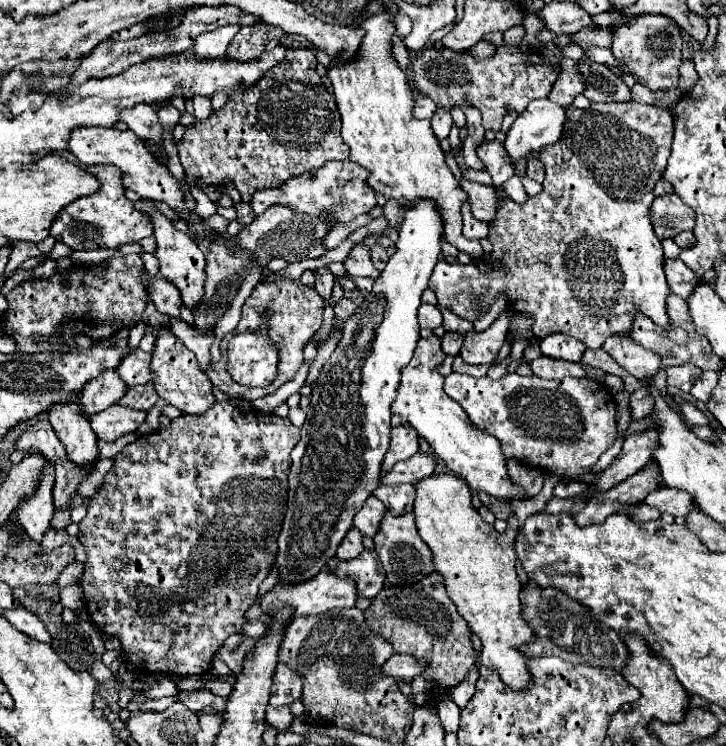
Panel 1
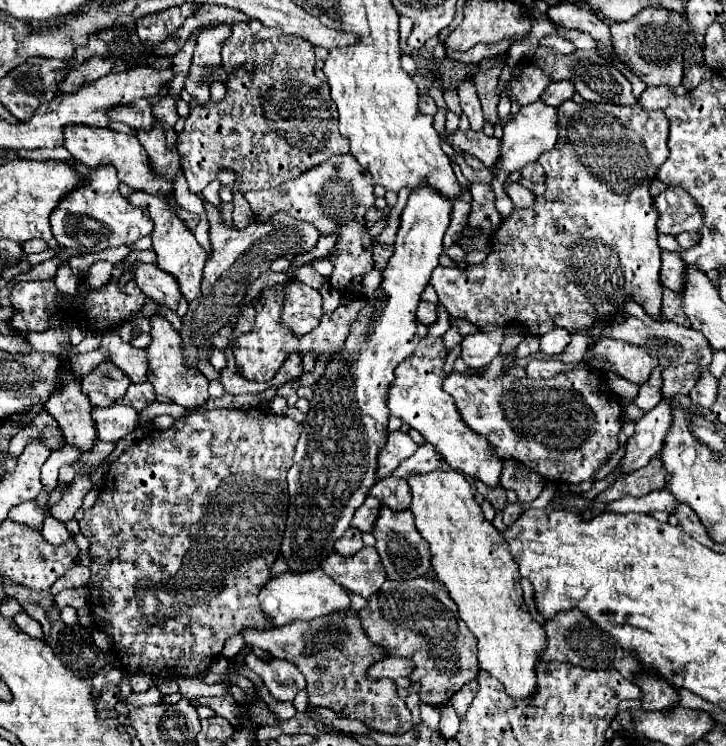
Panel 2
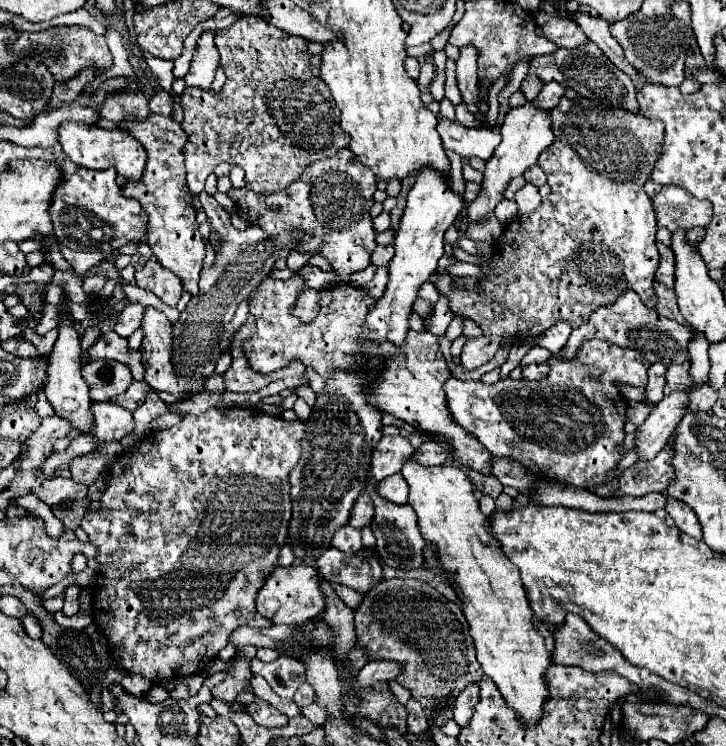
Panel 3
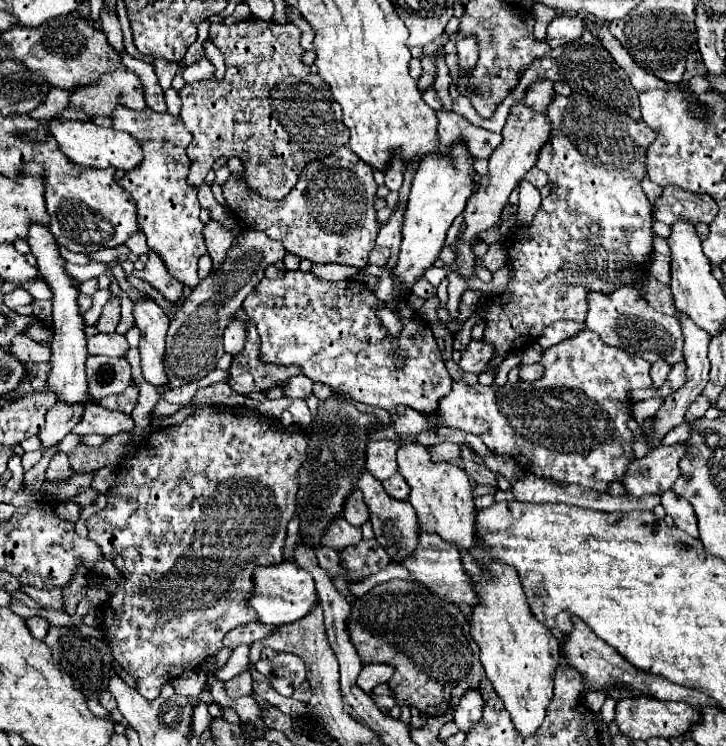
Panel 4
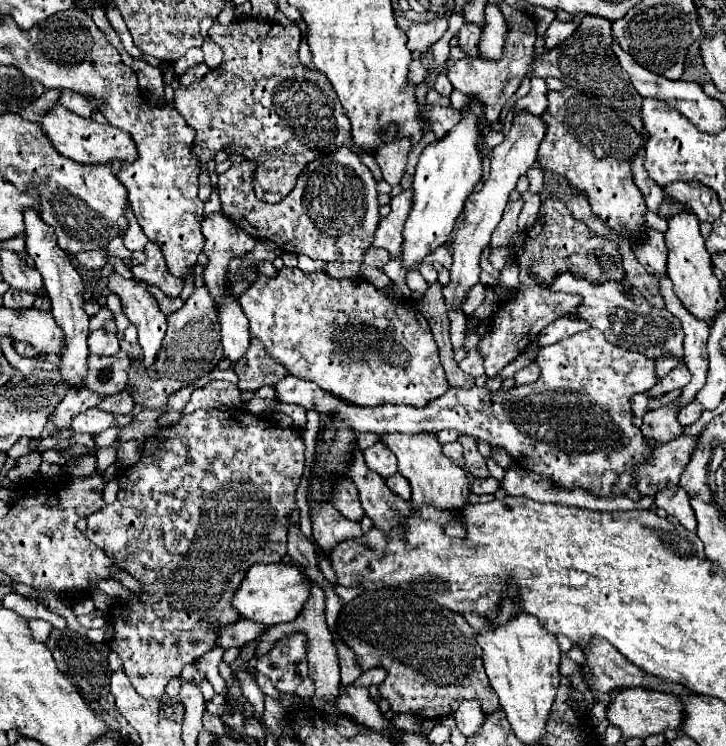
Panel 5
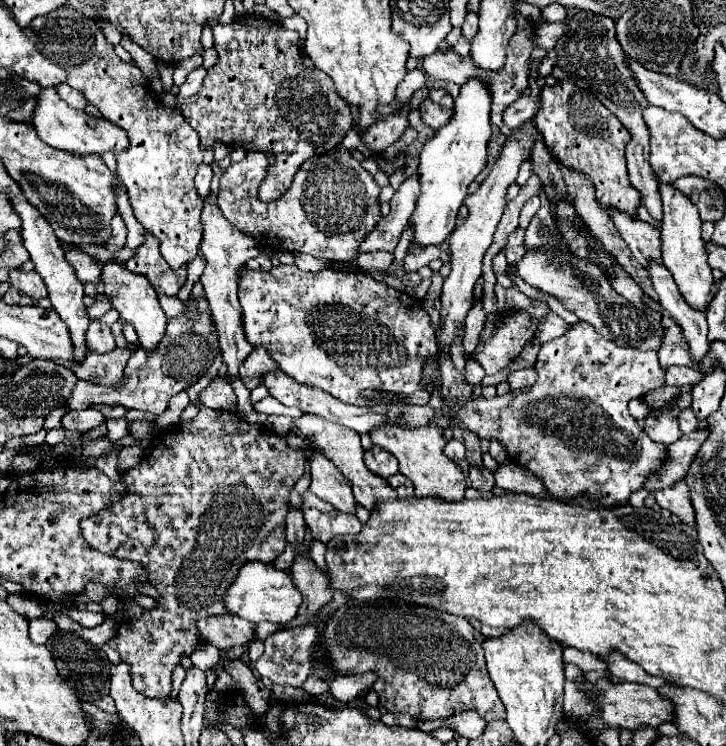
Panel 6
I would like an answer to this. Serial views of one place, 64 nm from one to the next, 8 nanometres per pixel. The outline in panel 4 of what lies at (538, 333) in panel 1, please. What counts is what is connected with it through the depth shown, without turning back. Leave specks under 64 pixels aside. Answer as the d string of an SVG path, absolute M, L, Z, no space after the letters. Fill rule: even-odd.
M576 92L570 96L556 94L546 110L546 116L552 122L552 130L548 142L540 150L536 166L546 172L550 182L556 182L558 188L542 200L534 220L528 226L518 224L510 236L510 242L506 242L512 276L504 294L494 296L488 300L488 304L478 306L486 310L484 342L494 346L494 356L508 356L514 350L528 348L536 342L542 330L556 320L584 322L586 292L612 292L620 284L634 284L636 274L628 270L628 264L638 262L644 266L642 262L648 258L648 252L652 252L652 204L640 188L640 176L646 176L646 148L656 138L656 132L650 130L642 120L628 120L628 116ZM592 222L600 224L598 234L588 230Z

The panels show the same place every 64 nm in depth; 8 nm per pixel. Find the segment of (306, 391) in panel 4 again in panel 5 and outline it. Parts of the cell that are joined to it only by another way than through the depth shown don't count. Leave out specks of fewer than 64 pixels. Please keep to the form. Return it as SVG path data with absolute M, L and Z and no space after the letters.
M588 328L584 332L566 336L550 346L544 346L544 372L540 378L530 386L514 386L512 390L498 390L496 394L486 392L484 388L452 388L444 396L432 400L426 408L416 406L396 406L396 404L382 404L372 408L362 408L348 404L328 392L322 392L312 382L286 376L274 384L276 398L286 404L300 404L306 410L316 410L318 414L330 416L334 420L346 422L354 432L438 432L438 430L458 430L460 434L472 434L480 440L486 440L490 446L504 448L516 464L524 464L528 470L544 470L544 474L556 484L566 490L584 488L600 498L610 496L624 496L630 488L636 486L634 474L640 464L644 464L654 446L650 446L634 424L634 416L630 410L630 398L638 392L646 392L660 382L656 374L656 360L648 358L640 352L624 350L616 344L610 344L600 330Z

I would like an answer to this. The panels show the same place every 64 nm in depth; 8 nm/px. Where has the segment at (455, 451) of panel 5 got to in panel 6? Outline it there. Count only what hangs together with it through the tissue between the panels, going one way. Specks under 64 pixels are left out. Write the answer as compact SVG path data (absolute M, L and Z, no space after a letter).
M450 440L450 442L446 444L446 448L444 448L444 454L446 454L448 458L452 458L454 462L460 462L460 460L464 460L466 448L464 448L464 444L462 444L460 440Z

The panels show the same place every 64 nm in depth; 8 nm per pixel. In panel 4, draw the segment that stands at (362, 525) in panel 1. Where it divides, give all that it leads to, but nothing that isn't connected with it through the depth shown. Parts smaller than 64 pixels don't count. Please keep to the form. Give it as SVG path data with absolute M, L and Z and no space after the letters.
M354 488L354 490L352 490L352 496L346 498L342 516L344 516L350 524L354 524L354 526L360 526L360 524L364 524L364 522L368 520L368 508L366 508L366 504L364 504L364 500L362 500L362 492L360 492L358 488Z

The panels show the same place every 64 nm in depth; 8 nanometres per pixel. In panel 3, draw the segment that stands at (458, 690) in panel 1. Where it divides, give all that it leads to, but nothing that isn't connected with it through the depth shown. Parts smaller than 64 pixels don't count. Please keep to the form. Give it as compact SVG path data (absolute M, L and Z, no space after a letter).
M470 684L468 688L464 688L464 692L458 696L456 704L454 704L454 720L460 728L468 726L468 720L474 716L474 708L480 702L478 696L478 684Z

